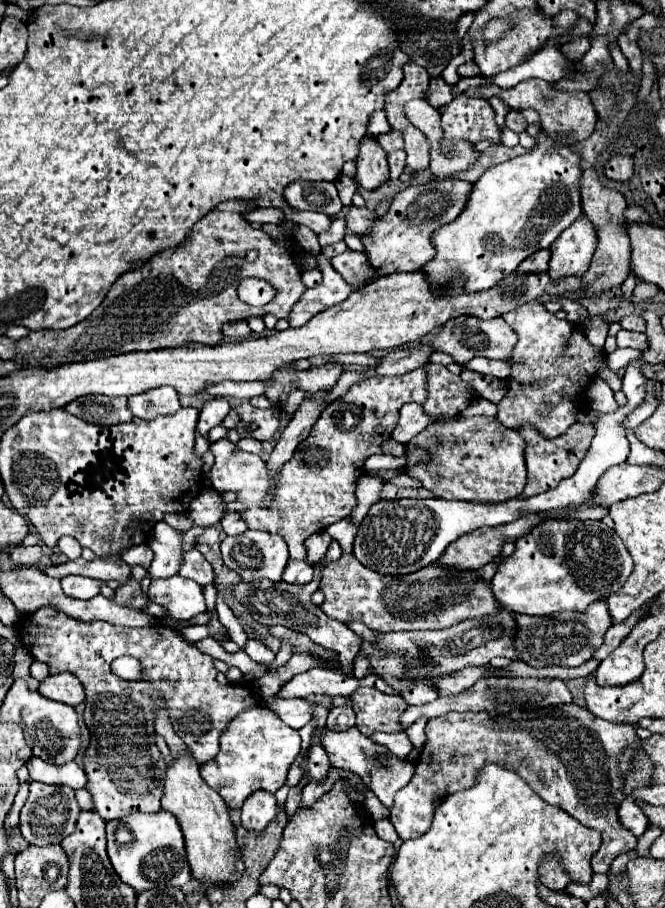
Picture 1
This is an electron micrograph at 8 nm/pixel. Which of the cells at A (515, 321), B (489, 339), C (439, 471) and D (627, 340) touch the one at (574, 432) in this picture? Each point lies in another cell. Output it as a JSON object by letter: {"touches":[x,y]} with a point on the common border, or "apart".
{"A":{"touches":[547,437]},"B":"apart","C":{"touches":[524,459]},"D":"apart"}

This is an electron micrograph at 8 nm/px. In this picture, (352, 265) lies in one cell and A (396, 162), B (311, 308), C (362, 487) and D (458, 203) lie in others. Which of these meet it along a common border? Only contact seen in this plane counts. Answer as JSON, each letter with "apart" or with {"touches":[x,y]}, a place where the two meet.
{"A":"apart","B":{"touches":[340,275]},"C":"apart","D":{"touches":[371,263]}}

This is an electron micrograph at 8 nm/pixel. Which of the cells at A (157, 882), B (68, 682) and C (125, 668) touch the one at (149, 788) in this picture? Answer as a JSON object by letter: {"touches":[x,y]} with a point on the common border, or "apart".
{"A":{"touches":[134,813]},"B":{"touches":[75,677]},"C":{"touches":[122,677]}}

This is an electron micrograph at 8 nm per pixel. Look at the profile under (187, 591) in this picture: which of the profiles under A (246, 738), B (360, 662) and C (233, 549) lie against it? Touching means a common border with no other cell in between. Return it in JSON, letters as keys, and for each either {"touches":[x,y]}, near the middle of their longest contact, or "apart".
{"A":"apart","B":"apart","C":"apart"}

